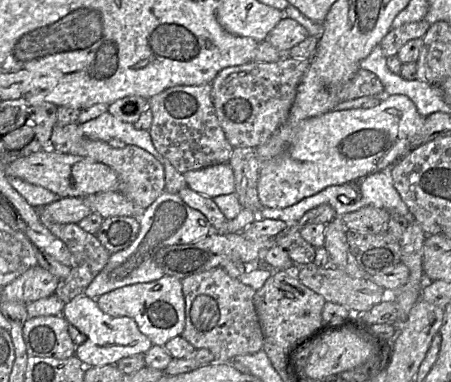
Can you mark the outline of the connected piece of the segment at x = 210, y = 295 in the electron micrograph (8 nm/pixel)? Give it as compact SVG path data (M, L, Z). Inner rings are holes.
M222 267L188 276L181 280L181 284L185 299L185 327L181 336L195 349L209 349L215 355L215 362L227 362L236 356L263 349L264 334L253 303L256 291L252 287L230 277Z

